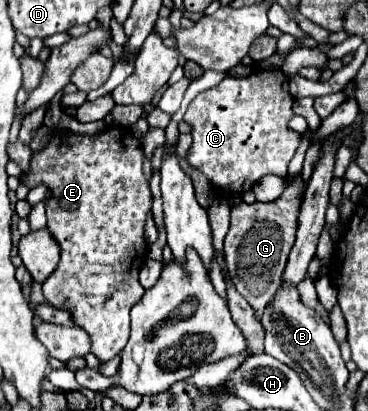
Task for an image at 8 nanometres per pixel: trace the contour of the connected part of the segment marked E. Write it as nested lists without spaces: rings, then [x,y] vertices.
[[[105,127],[103,131],[95,133],[95,135],[83,135],[83,133],[73,133],[73,131],[55,131],[49,139],[49,143],[41,149],[41,151],[35,151],[33,157],[31,157],[31,163],[29,163],[29,169],[21,173],[19,181],[25,183],[29,189],[37,187],[37,185],[47,185],[47,231],[53,235],[53,239],[59,243],[59,249],[61,249],[61,261],[57,265],[57,269],[51,273],[51,277],[43,283],[43,295],[45,295],[45,301],[57,309],[65,309],[71,313],[73,321],[77,327],[81,327],[83,331],[89,333],[89,339],[91,339],[91,353],[99,359],[99,361],[109,361],[113,359],[115,355],[121,353],[121,347],[125,347],[127,339],[129,339],[129,311],[135,303],[139,303],[139,299],[143,297],[145,289],[141,287],[137,275],[139,275],[139,269],[141,265],[147,261],[147,243],[145,243],[145,237],[143,237],[143,227],[145,227],[145,221],[151,213],[151,205],[153,205],[153,193],[149,189],[149,179],[145,177],[143,173],[143,145],[141,145],[141,139],[131,131],[131,129],[117,129],[117,127]]]

